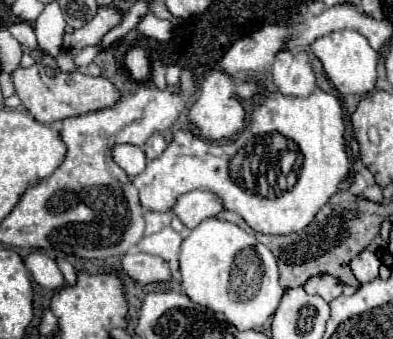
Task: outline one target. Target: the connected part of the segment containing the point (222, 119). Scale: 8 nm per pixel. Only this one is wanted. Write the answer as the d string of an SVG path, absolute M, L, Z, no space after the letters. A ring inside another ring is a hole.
M210 70L210 72L204 72L200 78L198 78L198 86L200 86L200 92L198 92L198 98L196 102L192 104L190 108L190 124L194 128L200 130L202 136L210 138L210 140L222 140L222 138L230 138L234 136L238 130L244 128L244 116L246 116L246 110L242 108L240 100L242 98L252 98L254 94L262 92L264 86L260 82L248 82L248 80L234 80L230 76L226 76L224 72L220 70Z

